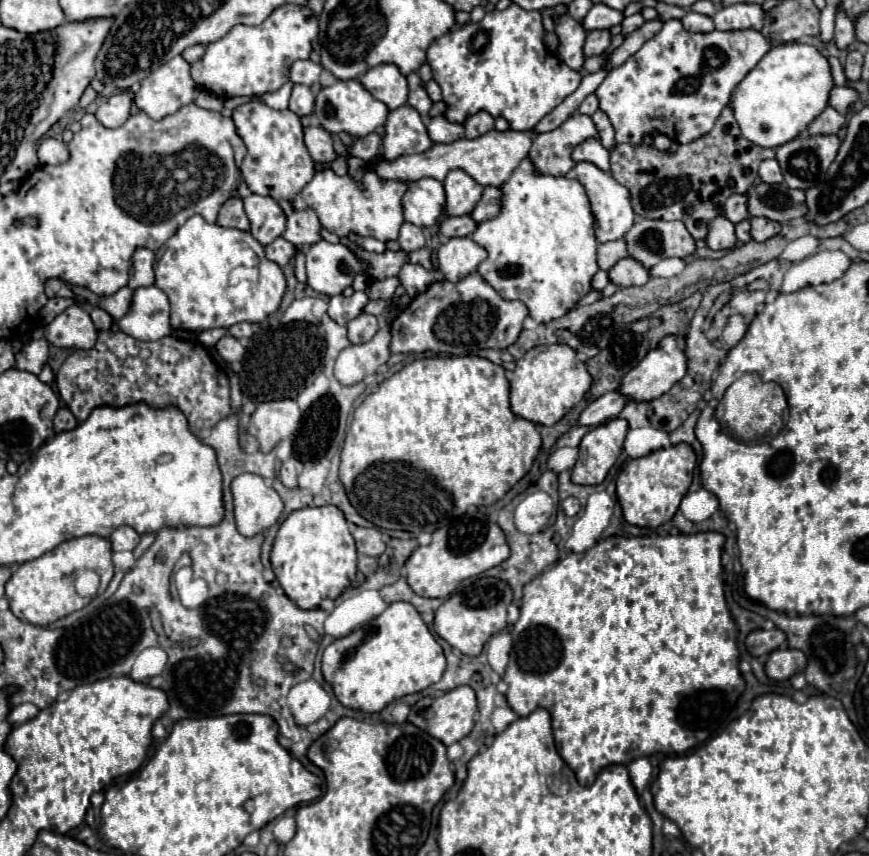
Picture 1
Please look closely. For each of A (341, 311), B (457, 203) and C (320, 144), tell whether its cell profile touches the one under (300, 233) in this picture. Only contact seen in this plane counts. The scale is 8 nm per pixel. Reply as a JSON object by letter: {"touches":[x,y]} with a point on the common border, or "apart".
{"A":"apart","B":"apart","C":"apart"}

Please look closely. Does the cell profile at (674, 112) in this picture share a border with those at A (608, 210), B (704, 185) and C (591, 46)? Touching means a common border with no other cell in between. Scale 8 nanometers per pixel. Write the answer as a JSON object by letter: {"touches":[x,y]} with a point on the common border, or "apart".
{"A":"apart","B":{"touches":[710,131]},"C":"apart"}

